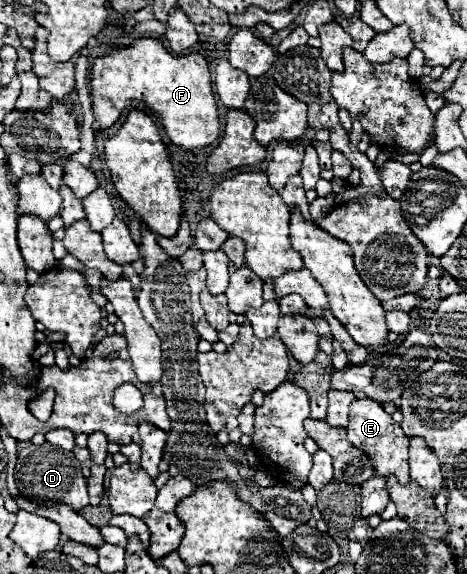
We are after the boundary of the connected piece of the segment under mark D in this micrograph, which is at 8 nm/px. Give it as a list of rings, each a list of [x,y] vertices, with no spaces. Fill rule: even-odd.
[[[52,443],[44,445],[28,445],[18,453],[16,461],[16,487],[24,499],[30,503],[52,507],[52,505],[68,505],[74,511],[80,511],[88,505],[88,489],[86,479],[80,469],[80,461],[72,451],[64,451],[60,447],[52,447]]]

